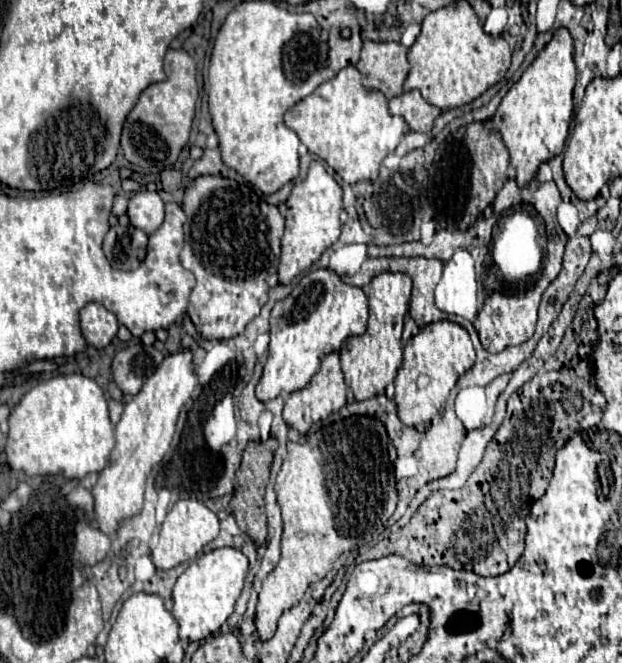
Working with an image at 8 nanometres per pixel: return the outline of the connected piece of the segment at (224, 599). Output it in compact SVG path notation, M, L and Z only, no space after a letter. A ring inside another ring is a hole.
M219 547L195 559L177 579L173 587L173 617L179 623L179 637L201 641L221 631L223 623L233 613L235 601L241 595L249 571L247 557L235 547Z

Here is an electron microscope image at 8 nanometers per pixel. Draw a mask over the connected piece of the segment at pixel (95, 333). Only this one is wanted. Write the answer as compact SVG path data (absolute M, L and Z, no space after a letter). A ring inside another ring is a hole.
M87 303L79 311L79 327L89 345L103 349L117 335L119 323L117 317L111 311L107 311L103 305Z

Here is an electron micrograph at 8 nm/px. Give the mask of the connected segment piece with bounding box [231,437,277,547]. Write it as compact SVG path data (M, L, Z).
M269 437L267 441L249 441L245 451L243 451L243 461L241 461L241 475L237 475L237 487L231 499L231 511L237 519L237 525L241 531L245 531L257 547L265 545L267 539L267 517L265 517L265 485L269 481L269 467L273 461L273 451L277 447L277 439Z

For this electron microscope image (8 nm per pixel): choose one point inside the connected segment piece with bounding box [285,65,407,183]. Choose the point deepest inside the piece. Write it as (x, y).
(349, 126)

